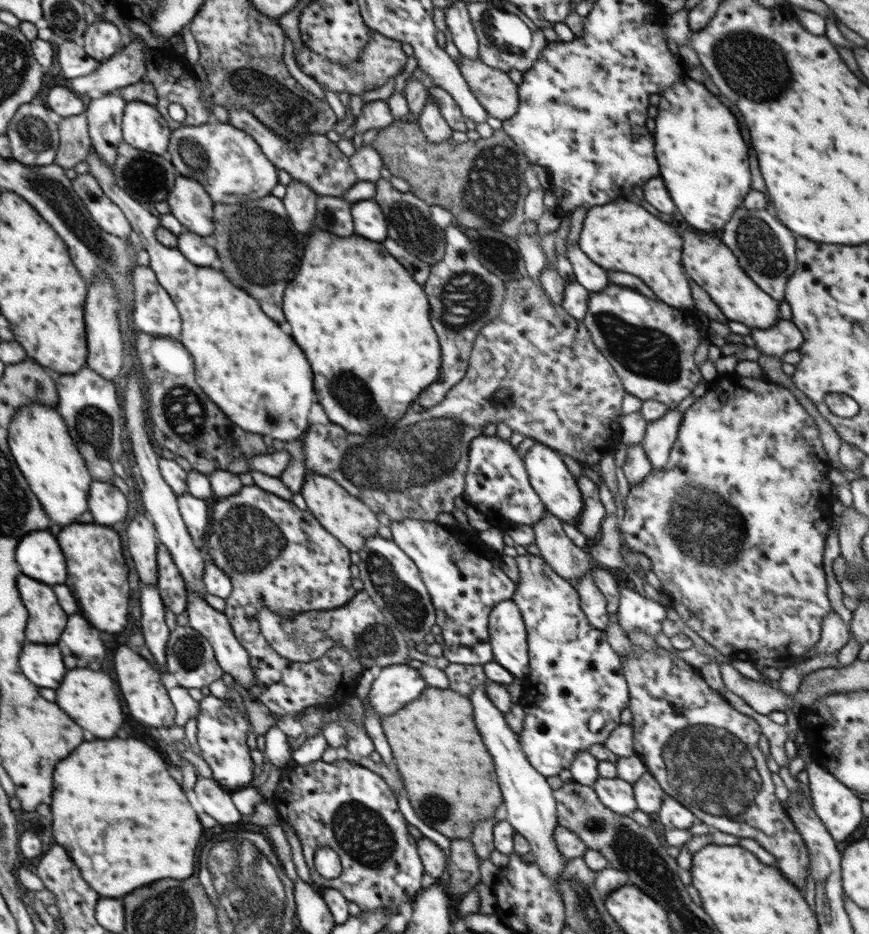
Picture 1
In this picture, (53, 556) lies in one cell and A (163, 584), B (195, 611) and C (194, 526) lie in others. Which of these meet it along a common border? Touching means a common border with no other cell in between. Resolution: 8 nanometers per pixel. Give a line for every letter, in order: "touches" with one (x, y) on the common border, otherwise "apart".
A: apart
B: apart
C: apart

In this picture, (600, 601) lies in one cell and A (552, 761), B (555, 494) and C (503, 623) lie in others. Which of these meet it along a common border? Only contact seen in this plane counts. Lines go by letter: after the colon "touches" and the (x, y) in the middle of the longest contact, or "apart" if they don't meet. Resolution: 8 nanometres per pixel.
A: touches (583, 610)
B: apart
C: apart

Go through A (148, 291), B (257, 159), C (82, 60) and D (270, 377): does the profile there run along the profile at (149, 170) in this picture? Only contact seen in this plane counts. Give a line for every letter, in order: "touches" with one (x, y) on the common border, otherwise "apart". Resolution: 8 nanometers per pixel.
A: apart
B: touches (173, 168)
C: apart
D: touches (122, 187)

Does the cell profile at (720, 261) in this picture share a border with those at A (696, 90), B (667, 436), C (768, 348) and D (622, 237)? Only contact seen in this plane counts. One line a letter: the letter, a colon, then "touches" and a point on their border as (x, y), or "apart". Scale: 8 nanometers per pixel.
A: touches (702, 231)
B: apart
C: touches (767, 327)
D: touches (681, 256)

